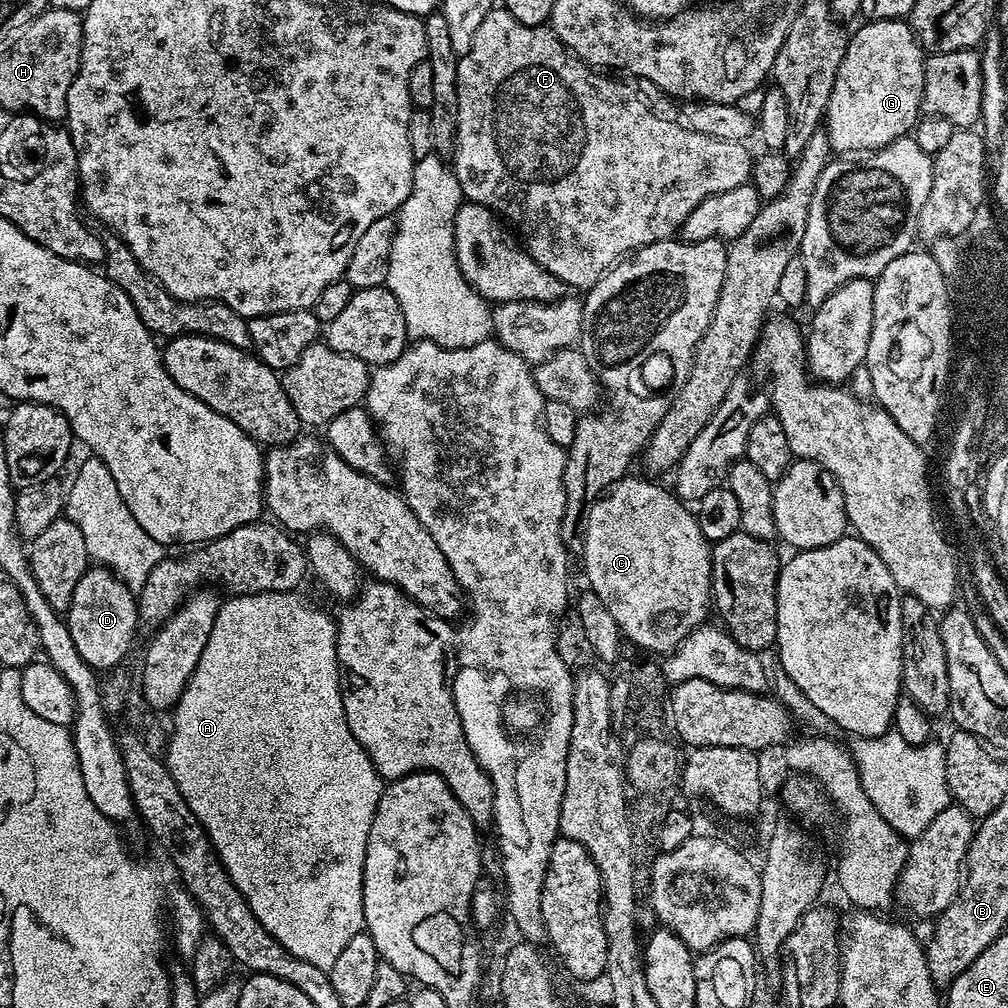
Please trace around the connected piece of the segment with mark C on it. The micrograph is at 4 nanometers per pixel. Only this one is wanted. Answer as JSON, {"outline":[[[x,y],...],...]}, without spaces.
{"outline":[[[643,478],[644,480],[632,479],[619,480],[587,509],[586,523],[582,528],[582,533],[584,532],[584,576],[588,579],[587,587],[590,591],[598,594],[598,598],[602,598],[602,606],[606,606],[606,610],[610,610],[610,614],[614,614],[614,622],[620,628],[625,641],[633,640],[638,647],[645,648],[648,651],[645,653],[648,654],[654,654],[650,652],[669,654],[673,653],[688,635],[709,619],[707,616],[708,612],[710,616],[710,605],[712,604],[712,549],[709,540],[702,534],[695,515],[689,509],[687,512],[684,509],[687,507],[669,489],[668,493],[666,489],[656,485],[659,483],[648,478]]]}

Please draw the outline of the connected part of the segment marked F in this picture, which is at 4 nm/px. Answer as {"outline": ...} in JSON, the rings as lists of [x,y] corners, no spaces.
{"outline":[[[506,10],[489,12],[482,26],[478,26],[470,50],[465,56],[459,57],[456,66],[456,103],[454,105],[456,130],[450,164],[454,169],[456,181],[460,183],[461,193],[471,203],[487,204],[489,208],[503,214],[509,221],[512,219],[516,223],[515,231],[522,237],[524,251],[530,253],[534,262],[550,270],[550,274],[557,276],[569,289],[590,289],[621,258],[627,257],[638,248],[645,248],[655,240],[675,237],[686,222],[686,218],[690,218],[692,211],[703,200],[714,194],[722,194],[726,190],[734,190],[734,186],[739,184],[749,183],[754,172],[754,156],[744,149],[743,143],[734,140],[715,140],[712,136],[698,134],[690,127],[681,126],[679,123],[671,124],[670,121],[655,116],[644,105],[644,100],[636,93],[635,86],[627,84],[627,82],[632,82],[627,79],[615,80],[612,76],[615,75],[601,74],[597,69],[572,55],[564,47],[564,43],[552,33],[551,27],[523,24],[514,19]]]}

